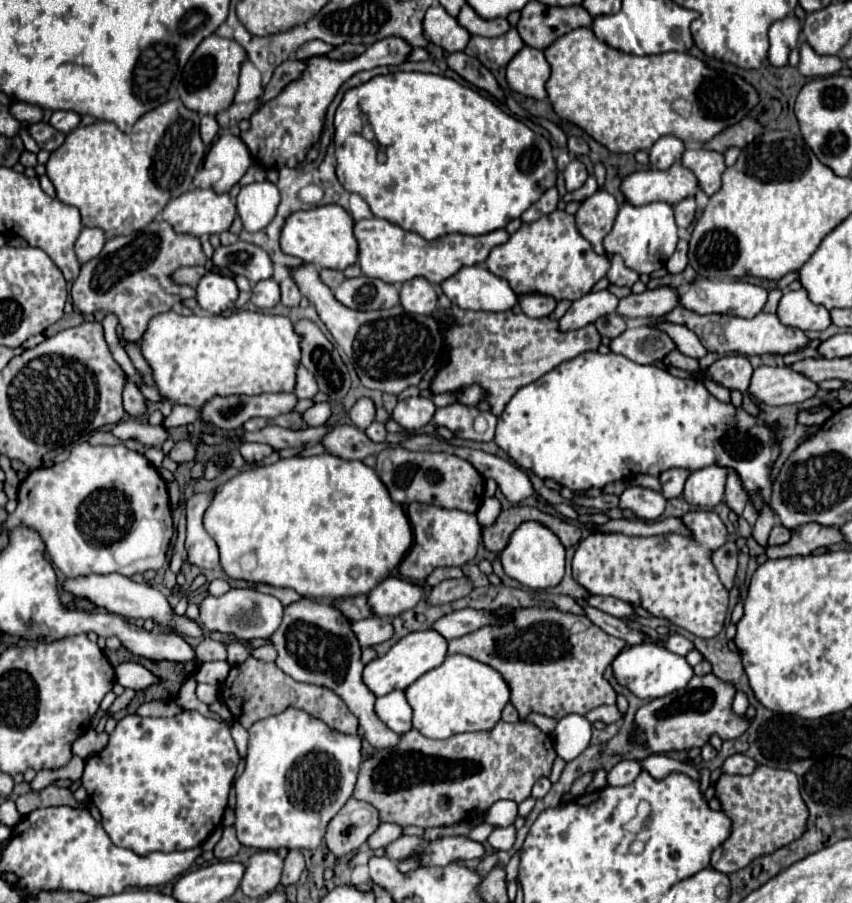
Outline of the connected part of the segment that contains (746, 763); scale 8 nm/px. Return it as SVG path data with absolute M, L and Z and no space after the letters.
M733 754L733 756L729 756L729 758L723 762L721 770L723 770L725 774L751 774L755 766L757 766L755 760L751 760L749 756Z

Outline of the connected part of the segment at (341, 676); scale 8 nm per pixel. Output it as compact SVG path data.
M301 598L299 602L285 606L279 630L275 630L267 640L277 650L275 664L285 674L289 674L297 682L325 686L347 704L347 708L357 716L359 728L363 730L363 736L371 746L393 748L399 742L399 734L391 732L375 714L373 704L377 696L365 686L361 678L361 670L365 668L365 664L361 662L361 646L355 632L351 630L349 618L341 618L341 610L333 606L333 600Z

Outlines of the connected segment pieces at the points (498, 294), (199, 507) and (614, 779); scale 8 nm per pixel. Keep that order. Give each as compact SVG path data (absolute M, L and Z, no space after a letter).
M481 264L465 266L441 284L443 292L463 310L505 312L511 310L519 298L509 290L505 278L497 278Z
M197 492L187 500L187 560L199 568L219 566L219 548L215 540L205 532L203 514L211 504L213 494Z
M625 760L619 762L617 766L613 766L613 770L607 774L609 786L627 786L629 782L633 782L641 772L641 766L635 760Z

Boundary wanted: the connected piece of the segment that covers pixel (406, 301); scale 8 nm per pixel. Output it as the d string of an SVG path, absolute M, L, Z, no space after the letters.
M425 278L407 280L401 286L401 306L411 314L431 314L437 308L433 284Z

